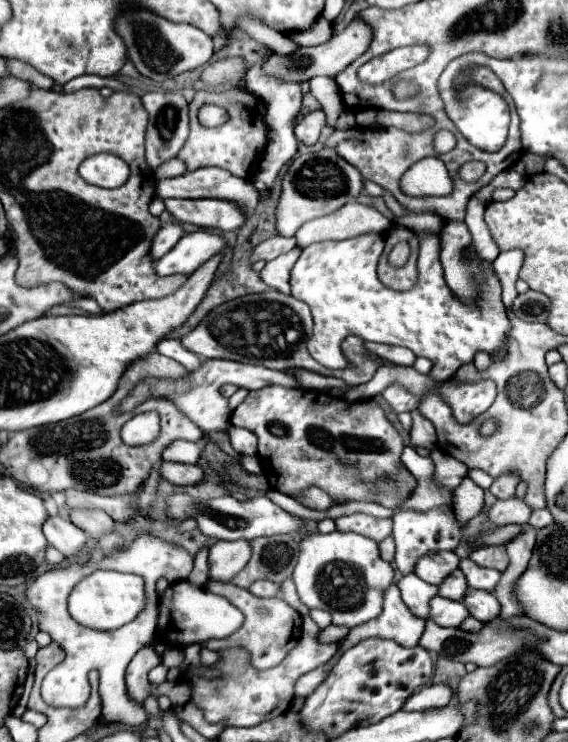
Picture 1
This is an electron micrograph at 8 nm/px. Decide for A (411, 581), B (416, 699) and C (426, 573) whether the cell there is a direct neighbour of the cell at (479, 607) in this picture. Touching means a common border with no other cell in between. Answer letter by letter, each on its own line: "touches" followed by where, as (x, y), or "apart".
A: apart
B: apart
C: apart

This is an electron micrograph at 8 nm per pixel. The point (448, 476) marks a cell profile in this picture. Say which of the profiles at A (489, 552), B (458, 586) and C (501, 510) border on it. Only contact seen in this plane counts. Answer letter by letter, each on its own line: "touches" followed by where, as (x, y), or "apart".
A: apart
B: apart
C: apart

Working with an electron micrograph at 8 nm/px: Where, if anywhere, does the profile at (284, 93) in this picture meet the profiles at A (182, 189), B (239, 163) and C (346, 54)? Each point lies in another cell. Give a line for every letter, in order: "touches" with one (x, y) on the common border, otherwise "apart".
A: touches (253, 185)
B: touches (266, 127)
C: touches (276, 79)

